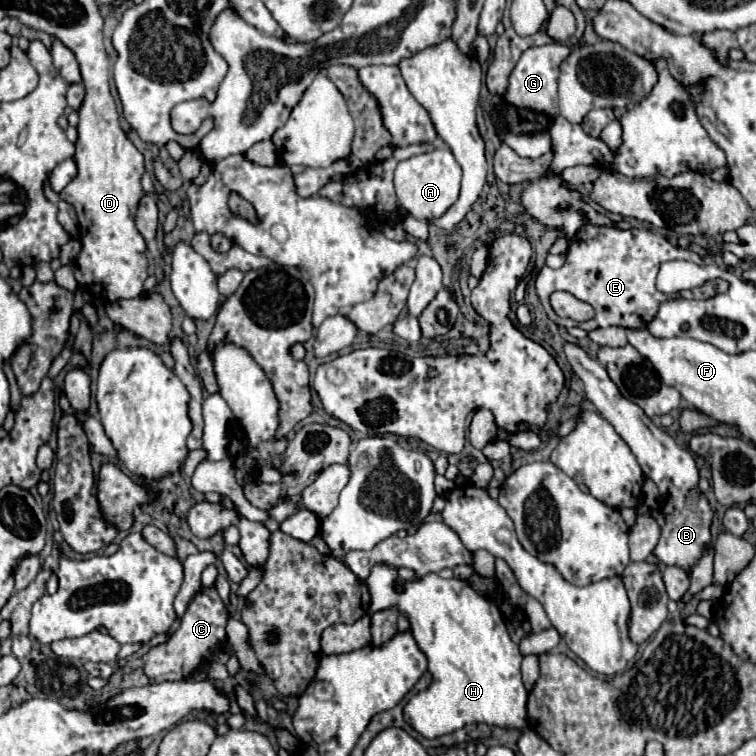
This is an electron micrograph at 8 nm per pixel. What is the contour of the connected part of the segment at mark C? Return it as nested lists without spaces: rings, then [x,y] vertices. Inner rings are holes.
[[[215,586],[211,588],[201,588],[193,600],[189,602],[187,612],[181,618],[181,626],[169,636],[165,644],[159,644],[151,648],[145,656],[145,674],[155,680],[155,682],[165,682],[165,680],[183,680],[189,674],[195,672],[195,668],[203,662],[207,662],[213,654],[213,650],[225,642],[225,624],[227,624],[227,612],[225,604],[219,598]]]

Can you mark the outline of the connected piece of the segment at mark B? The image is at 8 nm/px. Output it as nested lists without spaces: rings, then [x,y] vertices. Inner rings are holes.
[[[565,344],[565,354],[573,366],[573,372],[581,378],[585,386],[585,396],[595,404],[599,414],[615,428],[615,432],[631,448],[645,478],[653,480],[659,488],[665,526],[661,528],[661,538],[653,552],[655,558],[665,566],[677,566],[683,568],[685,572],[691,572],[693,566],[703,556],[707,544],[711,542],[711,522],[713,522],[713,510],[709,506],[709,500],[697,488],[699,470],[695,466],[693,454],[679,448],[675,440],[665,430],[657,428],[637,404],[623,398],[617,386],[607,376],[605,368],[597,360],[589,358],[583,348],[575,344]]]

